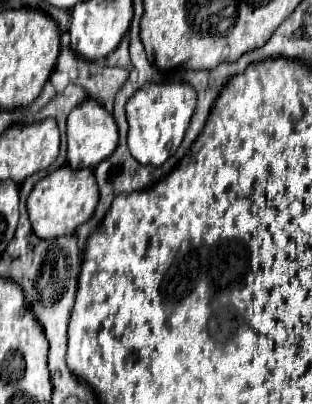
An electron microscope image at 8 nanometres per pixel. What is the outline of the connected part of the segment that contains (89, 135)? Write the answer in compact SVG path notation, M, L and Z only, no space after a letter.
M84 100L68 114L68 166L74 170L80 168L96 168L102 160L106 160L118 146L118 128L110 112L104 110L96 100Z

